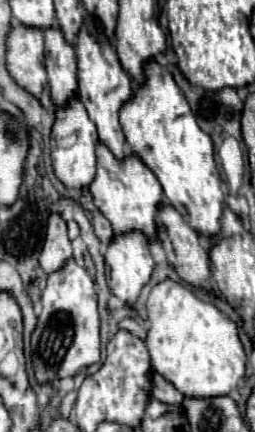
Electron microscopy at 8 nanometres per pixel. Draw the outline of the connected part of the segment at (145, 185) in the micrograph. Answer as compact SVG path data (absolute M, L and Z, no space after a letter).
M99 143L97 147L97 175L89 185L95 207L111 221L113 233L123 235L131 231L139 231L147 237L147 241L157 239L157 215L165 203L163 187L157 177L141 163L141 159L133 159L129 155L125 161L117 161L113 153Z

